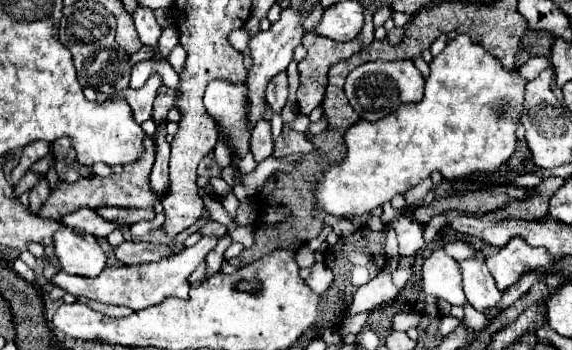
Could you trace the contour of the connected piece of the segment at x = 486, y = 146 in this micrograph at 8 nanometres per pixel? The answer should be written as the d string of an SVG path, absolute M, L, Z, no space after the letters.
M458 34L448 42L444 52L430 62L430 74L424 80L424 98L420 102L402 104L396 112L380 118L378 122L360 120L352 124L344 134L346 154L340 162L322 170L322 176L314 188L314 214L324 210L330 216L362 216L384 202L390 202L396 194L404 194L408 188L420 184L430 172L440 170L444 178L458 180L476 172L494 172L504 164L516 148L516 124L522 114L522 88L524 78L510 74L502 64L488 54L480 44L474 44L470 36Z

